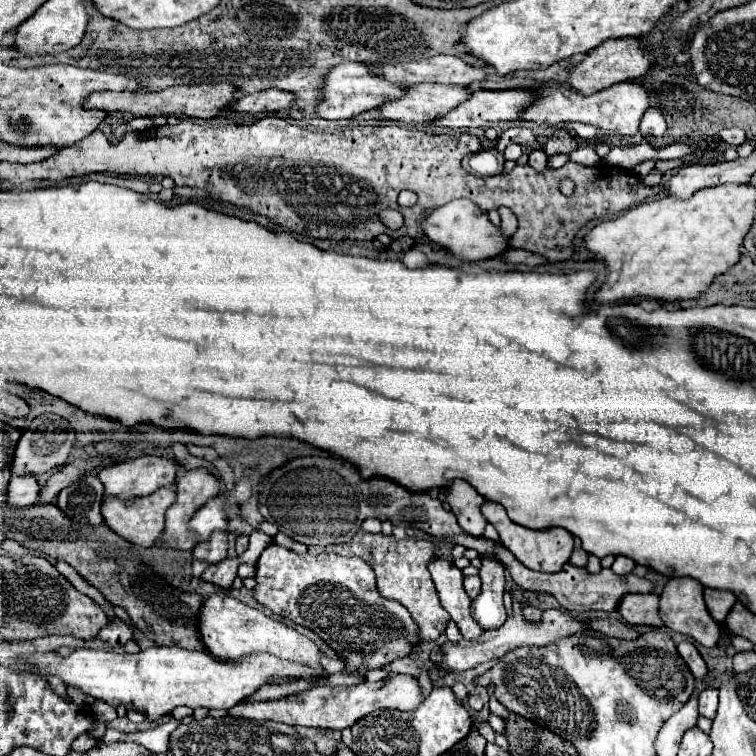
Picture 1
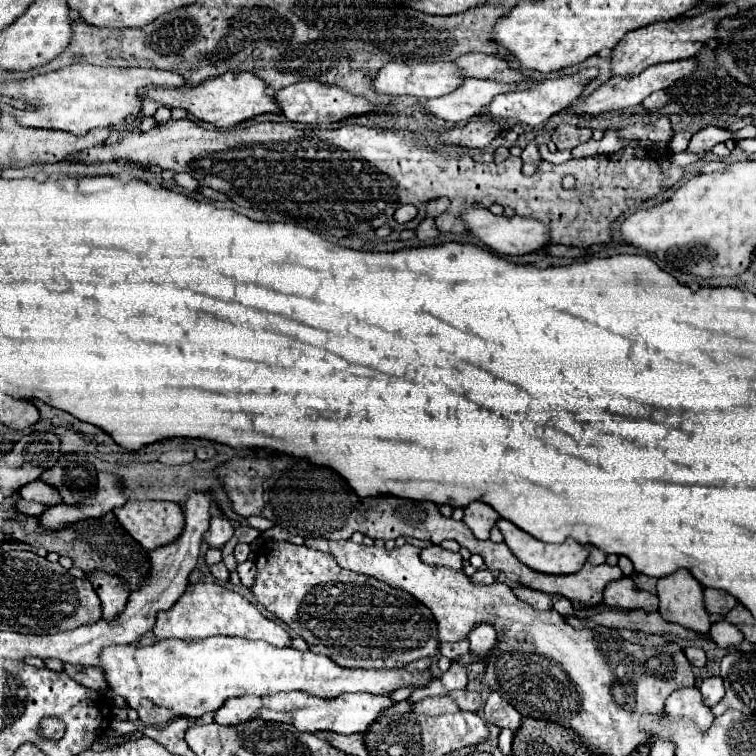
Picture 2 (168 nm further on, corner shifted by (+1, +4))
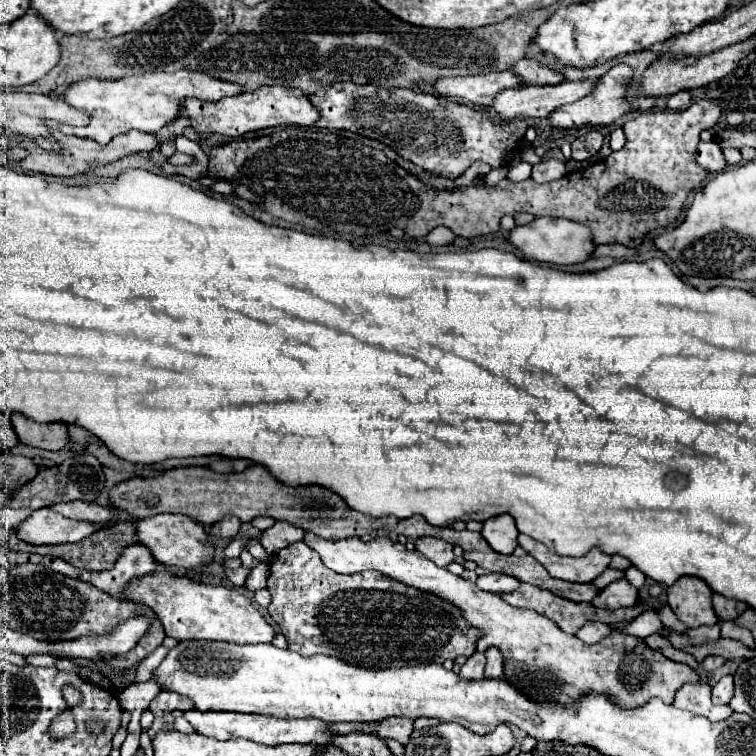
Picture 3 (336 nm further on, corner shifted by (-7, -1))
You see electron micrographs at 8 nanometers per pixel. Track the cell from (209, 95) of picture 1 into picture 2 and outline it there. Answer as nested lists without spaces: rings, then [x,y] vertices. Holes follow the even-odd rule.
[[[225,73],[213,81],[205,81],[197,87],[187,87],[187,89],[151,89],[147,93],[149,99],[165,105],[165,107],[181,107],[187,113],[191,113],[195,119],[205,121],[217,129],[229,129],[241,121],[253,119],[263,113],[281,113],[273,93],[253,73]]]

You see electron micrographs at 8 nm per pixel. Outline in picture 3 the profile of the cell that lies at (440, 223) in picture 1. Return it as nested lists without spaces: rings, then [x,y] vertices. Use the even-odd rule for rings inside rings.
[[[541,216],[541,218],[535,218],[531,224],[515,226],[509,232],[509,242],[527,260],[547,262],[547,264],[557,264],[557,266],[583,262],[593,252],[593,240],[591,240],[587,226],[581,226],[579,222],[571,222],[571,220],[565,220],[565,218],[551,218],[551,216]]]

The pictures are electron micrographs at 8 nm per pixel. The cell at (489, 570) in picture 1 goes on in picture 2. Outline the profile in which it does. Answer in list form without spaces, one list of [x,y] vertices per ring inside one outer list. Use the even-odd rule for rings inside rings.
[[[477,625],[471,633],[469,633],[469,643],[471,643],[471,653],[479,655],[479,661],[485,661],[487,653],[493,649],[497,633],[493,631],[491,625]]]

